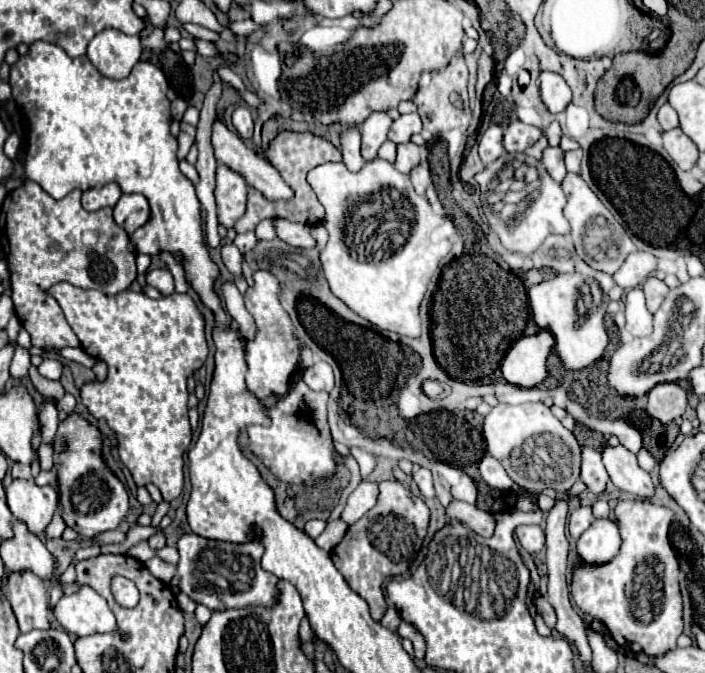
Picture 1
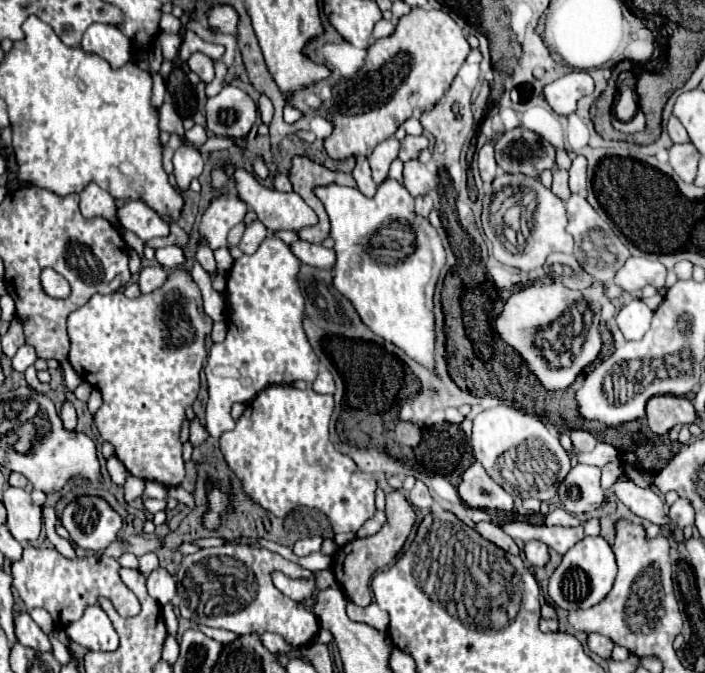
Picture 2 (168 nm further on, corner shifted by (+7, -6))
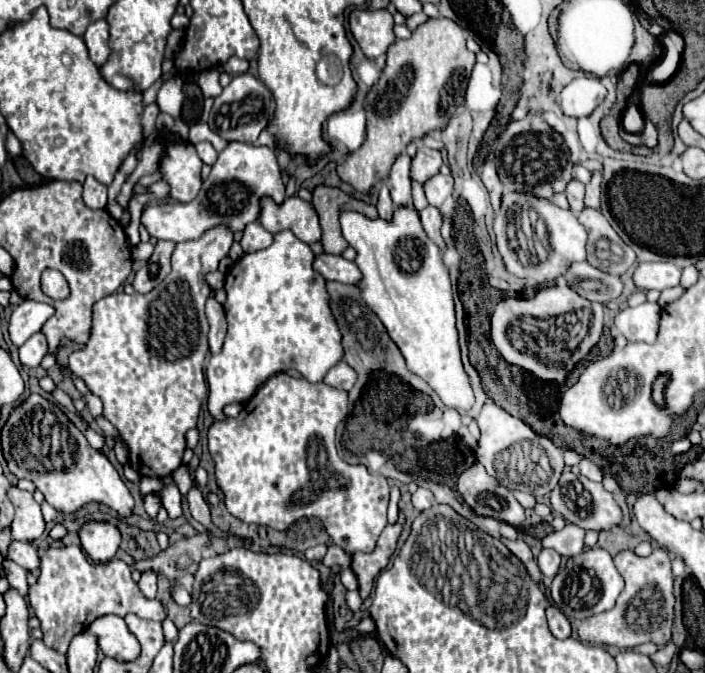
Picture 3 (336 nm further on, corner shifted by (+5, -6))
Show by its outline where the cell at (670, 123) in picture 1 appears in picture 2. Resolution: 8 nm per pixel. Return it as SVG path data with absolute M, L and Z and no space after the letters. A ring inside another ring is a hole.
M671 115L667 121L667 133L669 133L673 143L687 143L689 141L685 127L679 123L679 119L675 115Z

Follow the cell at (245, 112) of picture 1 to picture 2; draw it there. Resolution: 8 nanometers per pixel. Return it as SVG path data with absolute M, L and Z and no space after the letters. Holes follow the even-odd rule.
M225 85L215 97L207 99L207 129L217 135L243 139L255 119L255 101L233 85Z

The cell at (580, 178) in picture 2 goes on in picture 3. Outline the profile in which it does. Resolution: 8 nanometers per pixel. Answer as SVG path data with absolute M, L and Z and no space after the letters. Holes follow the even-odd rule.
M595 173L591 183L587 183L587 193L585 193L585 205L599 209L601 207L601 175Z

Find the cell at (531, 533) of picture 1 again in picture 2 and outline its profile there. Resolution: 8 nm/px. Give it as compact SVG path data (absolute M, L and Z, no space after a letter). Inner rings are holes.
M529 541L525 543L525 549L523 549L527 561L531 565L539 565L539 567L545 567L549 563L549 553L547 553L547 545L541 543L541 541Z

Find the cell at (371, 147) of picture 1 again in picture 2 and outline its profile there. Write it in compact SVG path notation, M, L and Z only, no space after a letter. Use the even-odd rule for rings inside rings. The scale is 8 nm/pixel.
M389 137L389 139L385 139L385 143L379 143L373 149L373 153L367 157L375 183L381 183L387 177L389 165L397 157L397 153L399 153L399 141L397 141L397 137Z

